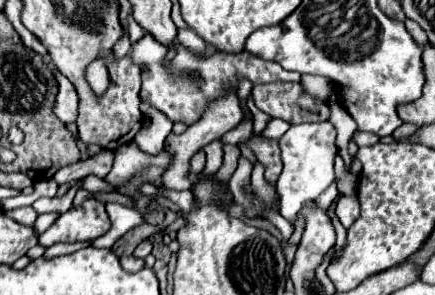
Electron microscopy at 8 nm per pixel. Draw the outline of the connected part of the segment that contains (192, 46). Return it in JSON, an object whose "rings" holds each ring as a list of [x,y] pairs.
{"rings":[[[178,28],[177,40],[191,53],[195,55],[206,54],[205,42],[197,36],[193,30]]]}

